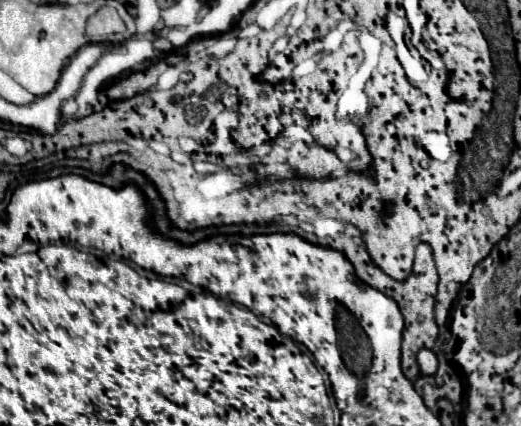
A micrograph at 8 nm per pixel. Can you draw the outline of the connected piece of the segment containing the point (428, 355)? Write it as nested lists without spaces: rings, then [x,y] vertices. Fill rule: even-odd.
[[[421,349],[420,359],[422,359],[421,372],[423,376],[433,376],[437,372],[437,357],[432,350]]]

